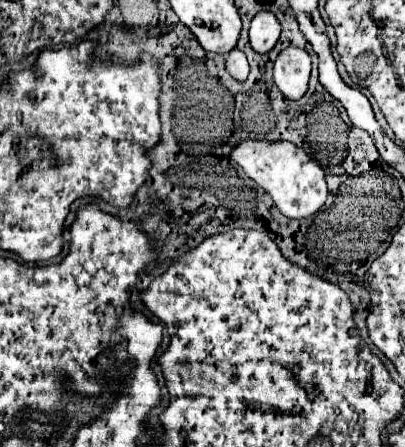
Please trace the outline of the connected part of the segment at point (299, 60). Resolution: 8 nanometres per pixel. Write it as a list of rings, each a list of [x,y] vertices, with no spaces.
[[[286,47],[280,51],[274,63],[274,83],[286,99],[300,99],[308,91],[310,79],[310,55],[298,47]]]

